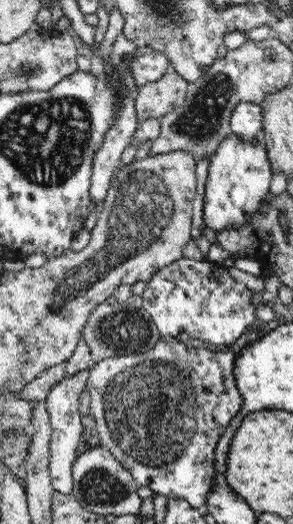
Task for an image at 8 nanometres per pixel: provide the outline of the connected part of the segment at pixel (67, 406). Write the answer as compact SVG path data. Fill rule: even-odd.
M92 366L86 370L80 370L74 376L64 376L63 379L50 390L46 396L46 408L48 409L51 422L50 438L50 479L56 492L63 494L73 494L73 474L72 467L76 460L76 448L80 442L82 434L82 421L79 412L79 398L82 391L85 390L85 384L88 380L88 372Z

